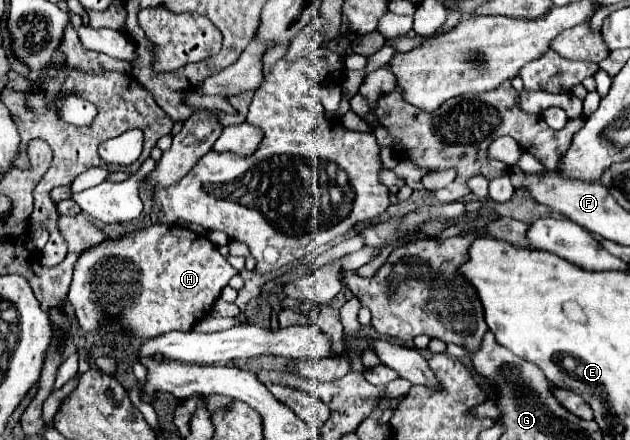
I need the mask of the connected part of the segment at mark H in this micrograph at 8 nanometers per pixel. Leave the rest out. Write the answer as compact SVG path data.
M152 225L144 231L100 243L88 249L88 253L82 253L76 261L68 301L74 307L80 327L94 335L104 319L118 317L128 333L140 339L150 339L168 331L190 331L210 313L214 301L220 297L220 291L236 273L238 271L218 253L218 247L204 235L178 225Z

